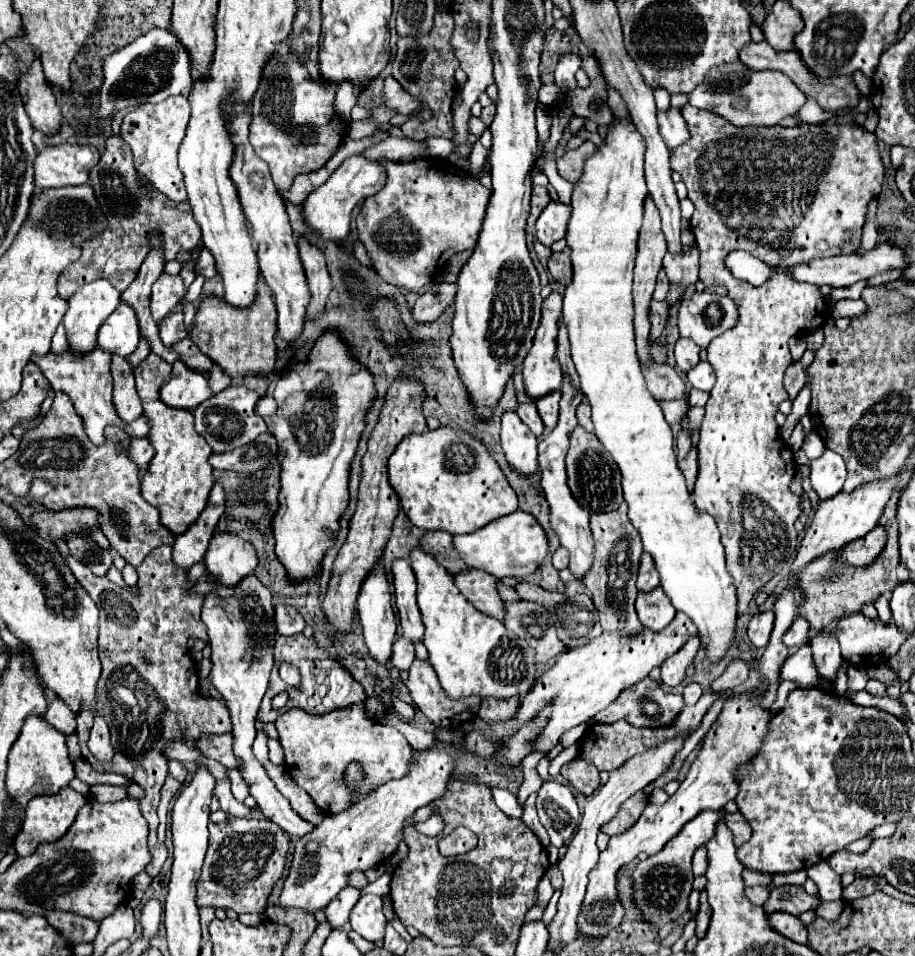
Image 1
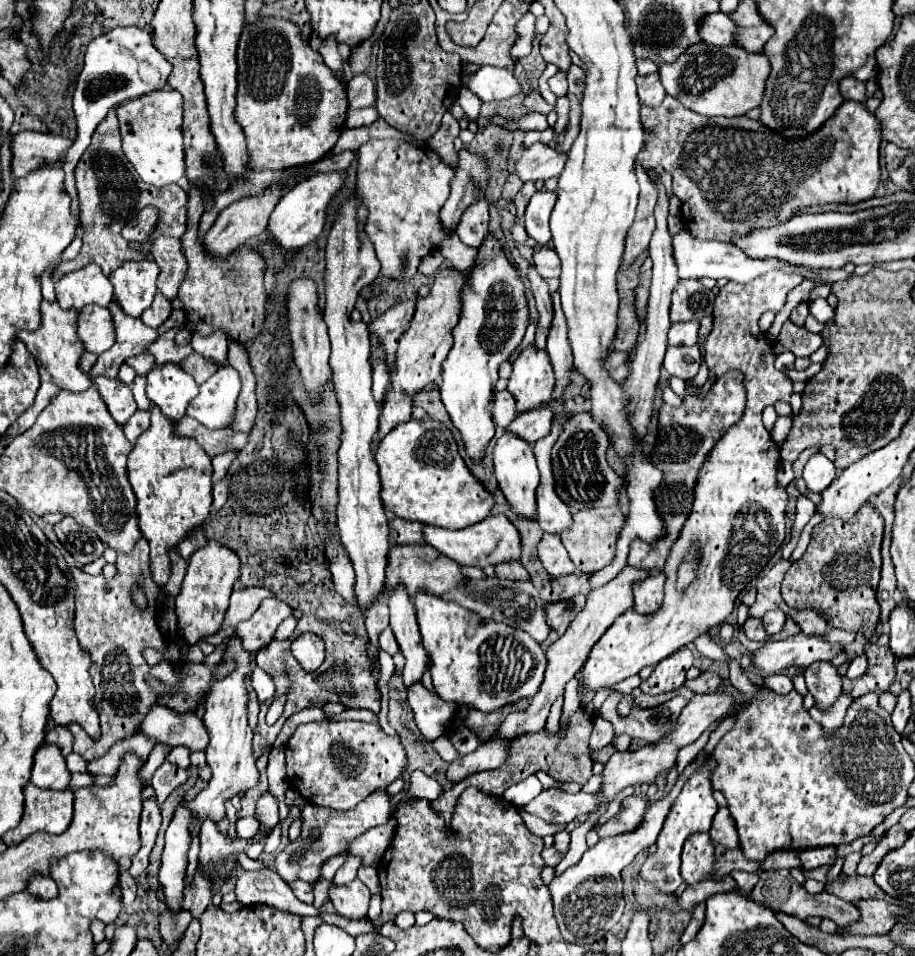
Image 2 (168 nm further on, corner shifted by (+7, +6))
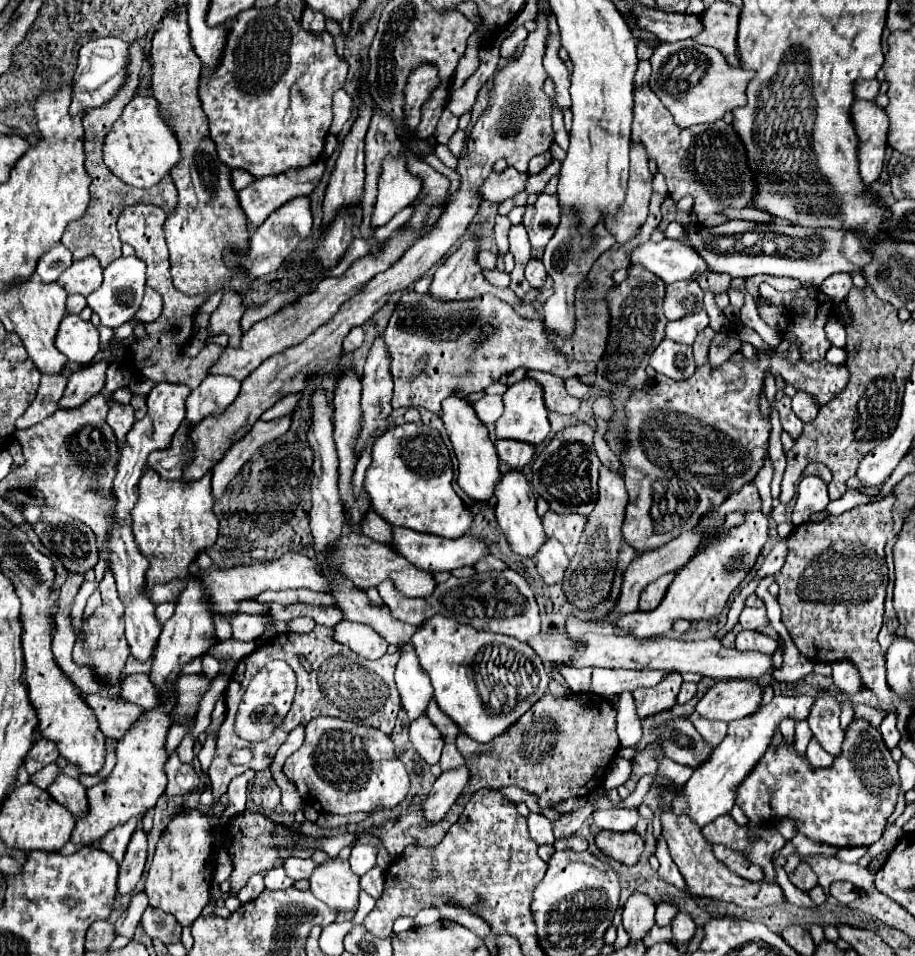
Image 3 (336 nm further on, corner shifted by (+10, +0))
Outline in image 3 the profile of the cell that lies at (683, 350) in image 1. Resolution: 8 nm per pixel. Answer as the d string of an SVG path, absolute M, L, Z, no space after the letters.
M705 311L685 315L685 317L677 319L677 321L667 323L667 339L673 339L677 343L693 345L697 333L703 331L707 325L709 325L709 317L707 317Z

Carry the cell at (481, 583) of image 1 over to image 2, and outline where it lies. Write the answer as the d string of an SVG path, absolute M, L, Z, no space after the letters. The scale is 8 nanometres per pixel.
M392 545L388 553L388 569L386 569L386 589L404 583L408 593L414 595L416 591L426 591L434 595L444 595L458 589L464 581L464 573L460 563L454 559L438 553L430 545Z

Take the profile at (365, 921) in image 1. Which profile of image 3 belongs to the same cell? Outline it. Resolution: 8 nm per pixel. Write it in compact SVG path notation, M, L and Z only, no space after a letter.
M331 857L319 863L311 877L311 893L337 911L349 911L359 899L359 875L351 871L347 859Z

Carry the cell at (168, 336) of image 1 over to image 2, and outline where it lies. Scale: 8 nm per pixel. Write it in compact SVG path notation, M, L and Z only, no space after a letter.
M156 293L156 301L152 303L152 307L140 317L148 327L152 329L158 329L160 325L164 325L164 321L170 317L172 313L172 307L170 307L170 301L162 295L162 293Z

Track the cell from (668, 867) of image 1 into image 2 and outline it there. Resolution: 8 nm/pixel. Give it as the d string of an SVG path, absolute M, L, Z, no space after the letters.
M696 773L696 777L690 777L680 793L680 797L676 797L676 805L672 805L672 813L668 813L666 821L664 821L664 829L658 835L658 849L656 853L648 855L642 869L640 869L640 877L644 881L650 881L660 893L670 895L672 889L678 889L682 883L680 877L680 855L682 855L682 845L684 841L694 835L694 833L708 833L712 819L716 815L716 801L712 797L712 783L710 783L710 773Z

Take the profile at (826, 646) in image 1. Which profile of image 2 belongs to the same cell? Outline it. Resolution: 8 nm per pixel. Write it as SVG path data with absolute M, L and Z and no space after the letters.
M816 661L804 669L808 691L814 695L820 709L828 709L842 691L842 677L830 661Z

